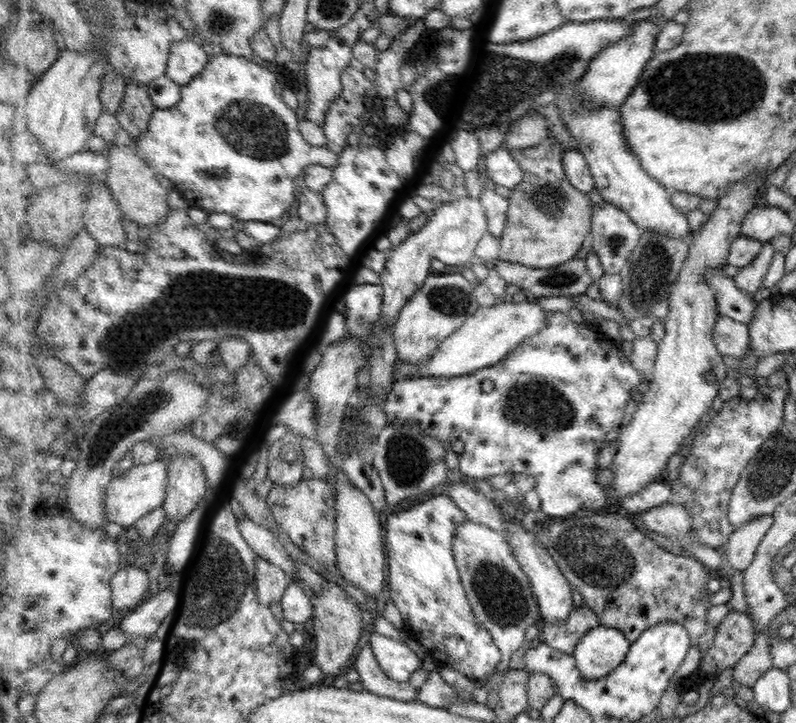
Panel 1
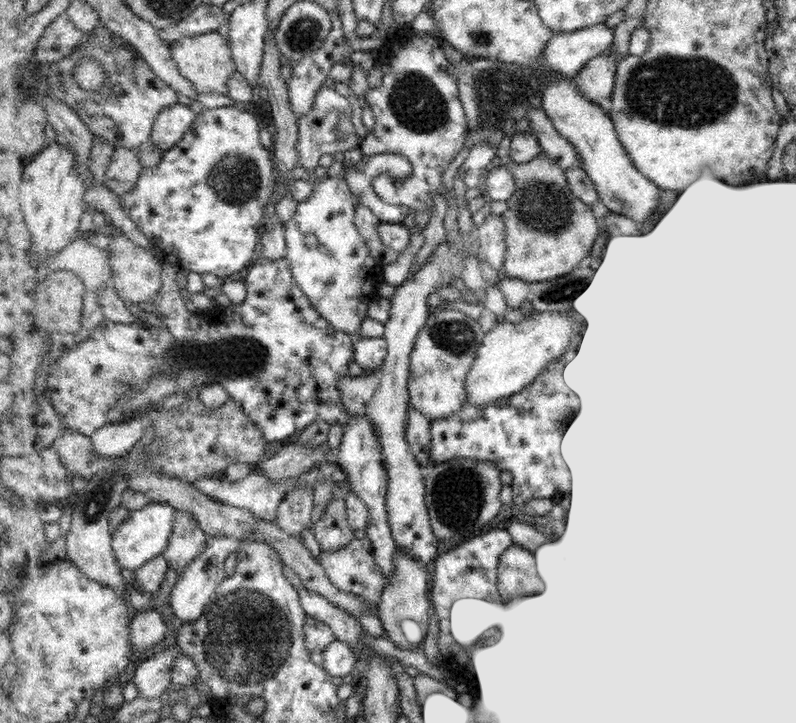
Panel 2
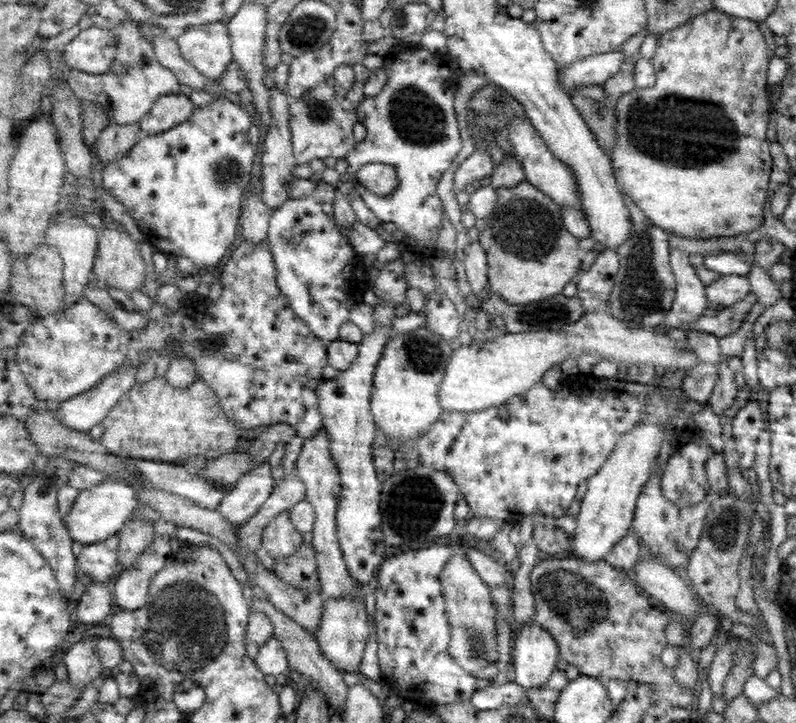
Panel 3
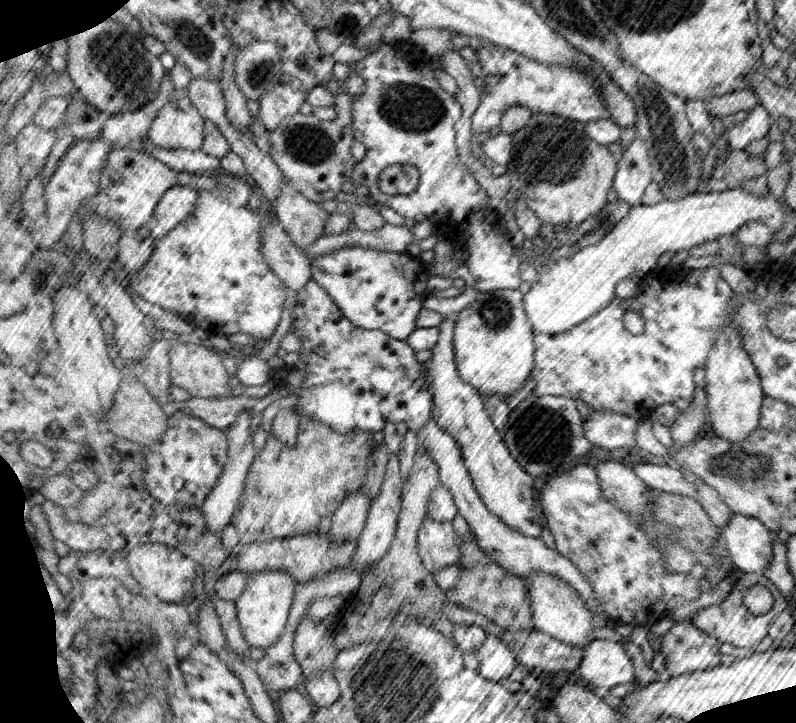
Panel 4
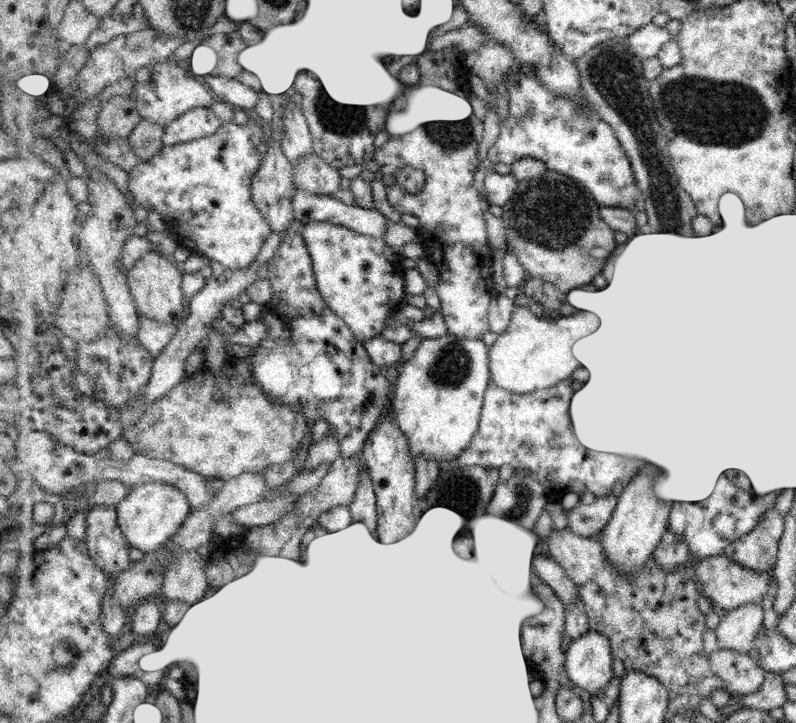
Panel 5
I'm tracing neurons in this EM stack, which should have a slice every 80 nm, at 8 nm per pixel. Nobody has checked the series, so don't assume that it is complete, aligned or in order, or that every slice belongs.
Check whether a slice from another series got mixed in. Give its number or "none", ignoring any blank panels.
none

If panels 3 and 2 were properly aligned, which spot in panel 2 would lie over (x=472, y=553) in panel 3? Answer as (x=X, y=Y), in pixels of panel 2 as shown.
(x=523, y=533)

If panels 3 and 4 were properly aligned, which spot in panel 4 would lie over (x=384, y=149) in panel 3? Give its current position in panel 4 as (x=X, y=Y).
(x=388, y=150)

